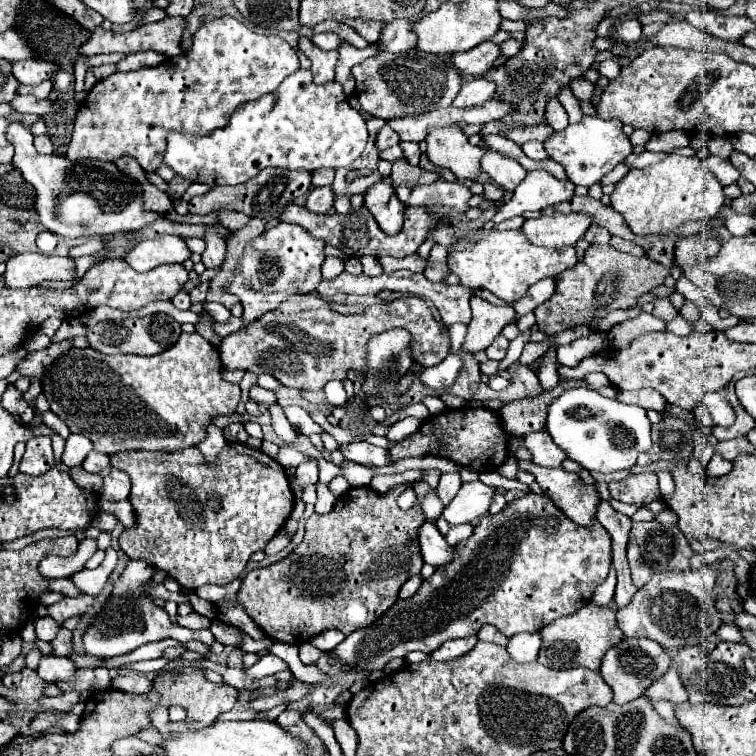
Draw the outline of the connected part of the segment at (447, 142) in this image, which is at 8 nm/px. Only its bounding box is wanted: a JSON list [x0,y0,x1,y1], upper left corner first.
[426,125,484,179]

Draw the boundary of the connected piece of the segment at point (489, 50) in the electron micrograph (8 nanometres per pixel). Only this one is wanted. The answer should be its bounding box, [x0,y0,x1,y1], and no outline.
[452,41,502,75]

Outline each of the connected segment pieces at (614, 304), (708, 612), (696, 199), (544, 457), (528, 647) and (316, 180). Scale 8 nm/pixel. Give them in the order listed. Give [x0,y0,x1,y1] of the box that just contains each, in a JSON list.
[[534,245,668,335],[616,559,736,649],[610,153,724,235],[524,429,566,467],[508,633,540,663],[312,169,334,187]]

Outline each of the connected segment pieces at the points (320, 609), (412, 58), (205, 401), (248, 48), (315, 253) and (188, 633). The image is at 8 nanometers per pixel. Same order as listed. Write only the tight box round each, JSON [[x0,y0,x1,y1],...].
[[236,481,430,645],[352,49,462,121],[42,333,240,455],[66,15,300,171],[226,223,326,323],[82,559,215,659]]

